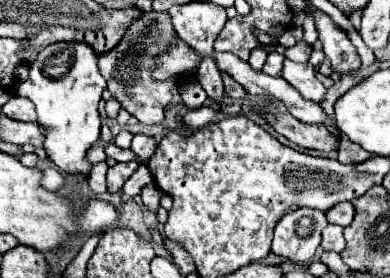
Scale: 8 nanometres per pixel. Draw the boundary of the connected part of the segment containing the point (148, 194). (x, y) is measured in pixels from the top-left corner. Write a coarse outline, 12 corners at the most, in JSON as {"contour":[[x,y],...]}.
{"contour":[[152,182],[140,192],[150,210],[158,210],[162,190]]}

